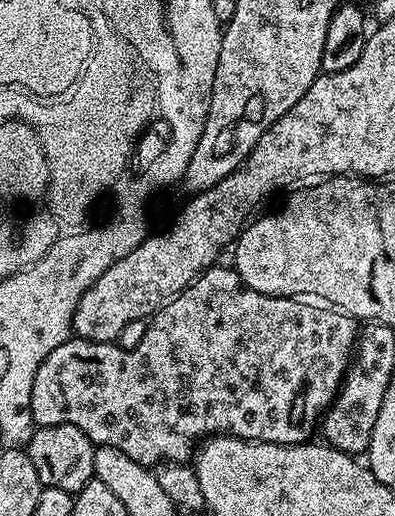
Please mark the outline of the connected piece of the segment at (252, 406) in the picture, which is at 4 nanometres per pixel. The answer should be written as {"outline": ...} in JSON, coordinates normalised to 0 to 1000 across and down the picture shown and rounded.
{"outline":[[[549,512],[529,516],[506,537],[463,562],[438,585],[423,585],[408,601],[387,609],[370,651],[334,678],[311,678],[294,663],[230,663],[200,651],[185,651],[170,663],[147,667],[106,698],[96,729],[86,733],[81,754],[81,816],[94,828],[187,822],[246,866],[278,864],[306,870],[319,884],[349,899],[395,907],[408,899],[466,899],[489,886],[491,866],[529,849],[575,845],[615,849],[633,857],[681,857],[706,864],[757,864],[777,859],[790,839],[803,839],[805,820],[818,812],[823,795],[851,777],[861,750],[891,707],[901,665],[906,661],[906,624],[891,610],[848,599],[828,589],[803,589],[790,581],[759,578],[704,578],[686,570],[643,566],[608,539],[608,531],[585,514]]]}

